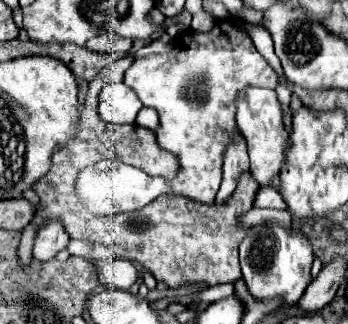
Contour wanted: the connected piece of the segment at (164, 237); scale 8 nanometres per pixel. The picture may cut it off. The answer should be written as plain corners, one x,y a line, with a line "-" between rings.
132,57
118,59
104,67
92,81
86,93
84,105
80,105
80,123
74,141
58,147
52,153
50,171
34,183
34,191
40,197
34,225
44,227
48,221
60,221
70,239
86,239
92,243
106,245
116,257
138,261
144,265
156,279
162,279
168,287
180,287
184,283
204,281
208,285
218,283
234,283
242,277
238,265
238,245
246,237
248,229
238,227
238,217
254,207
254,197
258,191
256,179
250,171
240,177
236,185
236,193
232,193
228,205
200,205
184,195
166,193
150,201
146,207
130,213
118,213
114,217
106,217
102,213
90,211
84,199
78,195
78,173
102,159
116,159
128,165
134,165
148,175
158,177
176,177
178,161
172,153
160,149
156,141
156,133
152,129
132,125
112,125
102,121
98,115
98,93
108,83
120,83
124,79
126,69
132,65

